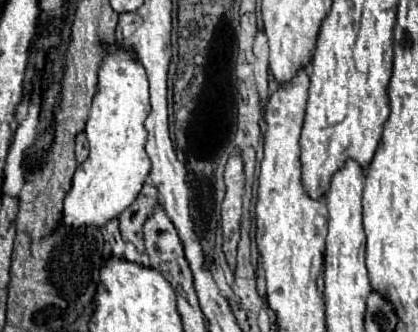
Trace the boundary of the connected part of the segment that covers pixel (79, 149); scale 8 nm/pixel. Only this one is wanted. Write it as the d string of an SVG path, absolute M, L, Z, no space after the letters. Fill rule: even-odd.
M79 132L75 136L75 154L77 154L77 162L83 162L87 158L87 152L89 152L89 146L87 146L87 138L85 138L85 132Z

